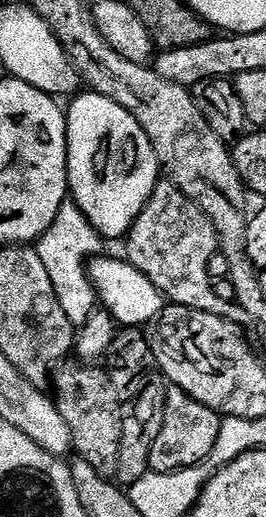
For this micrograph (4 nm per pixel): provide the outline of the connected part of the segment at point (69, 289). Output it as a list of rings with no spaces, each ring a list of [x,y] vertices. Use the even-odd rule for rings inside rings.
[[[68,197],[61,204],[51,227],[38,239],[34,247],[51,276],[52,287],[56,290],[56,297],[65,315],[76,327],[81,327],[98,305],[97,293],[88,275],[86,262],[101,254],[102,244],[104,241],[101,234],[92,227],[73,198]]]

